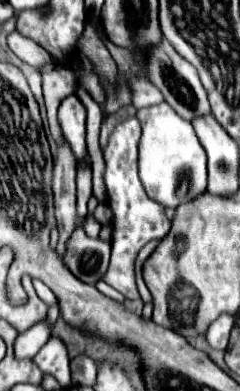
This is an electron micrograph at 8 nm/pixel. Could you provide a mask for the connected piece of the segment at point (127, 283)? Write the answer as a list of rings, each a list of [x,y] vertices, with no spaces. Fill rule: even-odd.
[[[136,116],[124,120],[116,126],[114,134],[110,136],[108,146],[104,148],[104,160],[106,160],[106,192],[108,192],[108,206],[112,208],[112,258],[108,272],[104,274],[104,282],[108,282],[112,288],[122,292],[126,298],[138,298],[136,282],[134,282],[134,260],[138,250],[148,244],[154,238],[162,238],[170,230],[170,220],[164,216],[164,208],[150,200],[142,188],[142,182],[138,178],[138,140],[142,133],[141,125]]]

